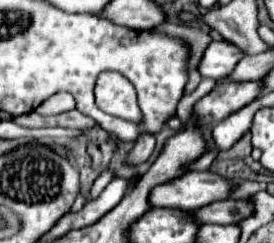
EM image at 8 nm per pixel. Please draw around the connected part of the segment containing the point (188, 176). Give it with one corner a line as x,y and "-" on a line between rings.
190,171
172,181
156,185
150,191
150,205
152,207
166,207
166,209
180,209
180,211
194,211
202,205
228,197
232,185
216,173
210,171

